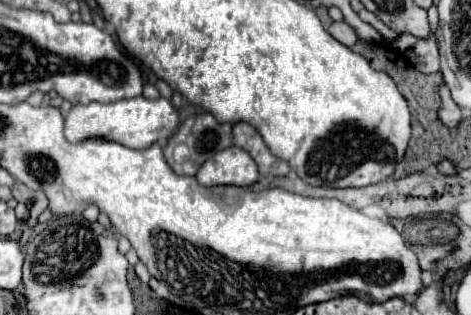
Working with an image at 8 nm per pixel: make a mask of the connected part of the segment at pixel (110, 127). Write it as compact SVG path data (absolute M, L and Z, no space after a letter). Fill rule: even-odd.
M134 97L134 99L122 99L116 103L88 103L88 105L74 105L70 113L66 115L66 137L68 141L76 143L82 139L88 139L90 135L98 135L104 139L114 139L130 149L146 149L154 141L168 139L176 127L178 127L178 111L174 109L172 101L158 97L158 99L146 99L146 97Z

